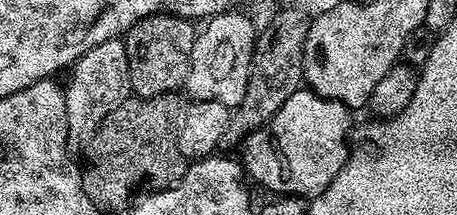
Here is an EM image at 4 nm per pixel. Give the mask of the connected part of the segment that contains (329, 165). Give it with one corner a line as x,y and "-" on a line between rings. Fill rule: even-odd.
302,87
282,103
282,107
260,129
242,142
242,164
257,186
301,199
318,196
342,171
350,152
350,134
354,129
353,110
340,101
318,95

